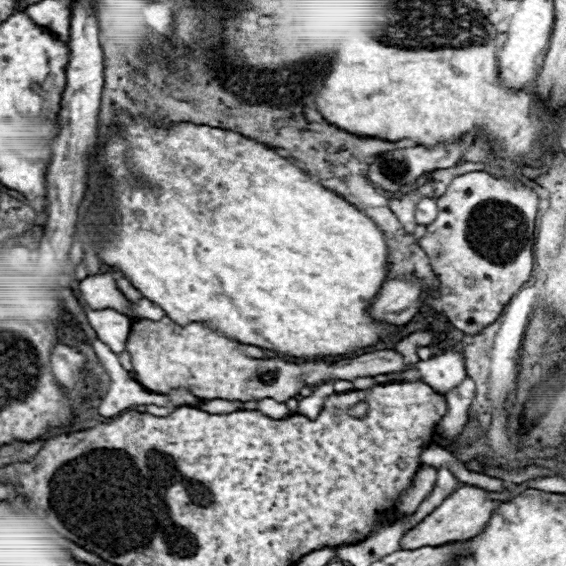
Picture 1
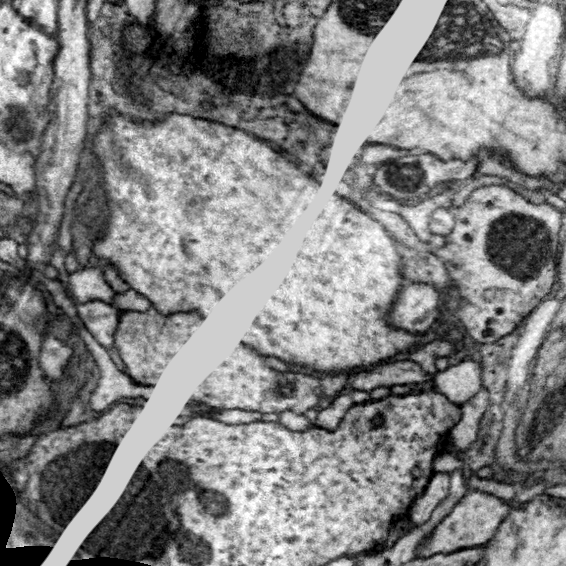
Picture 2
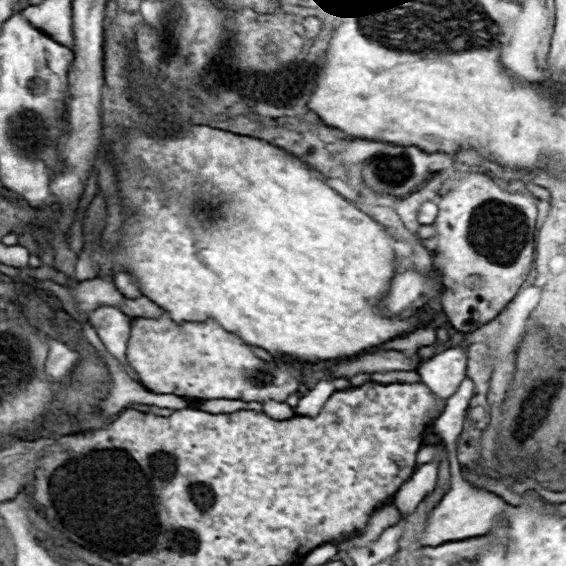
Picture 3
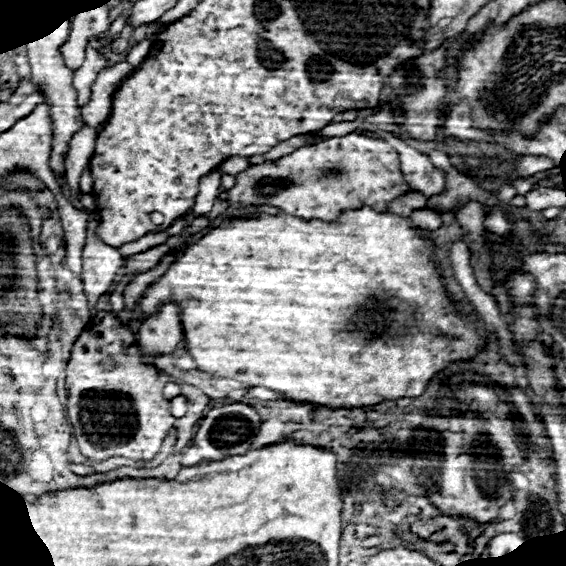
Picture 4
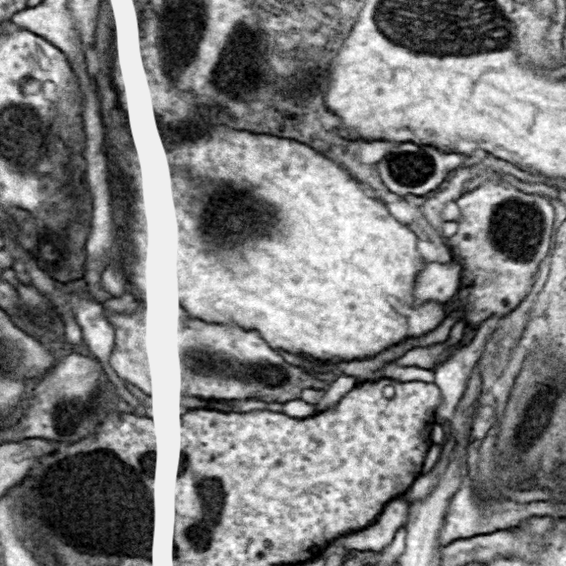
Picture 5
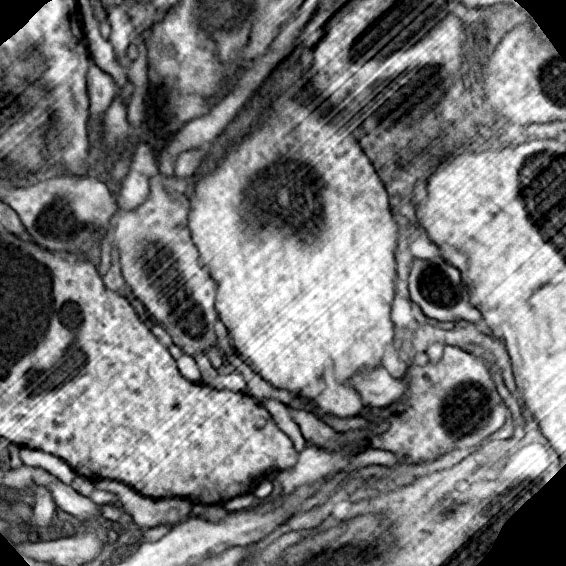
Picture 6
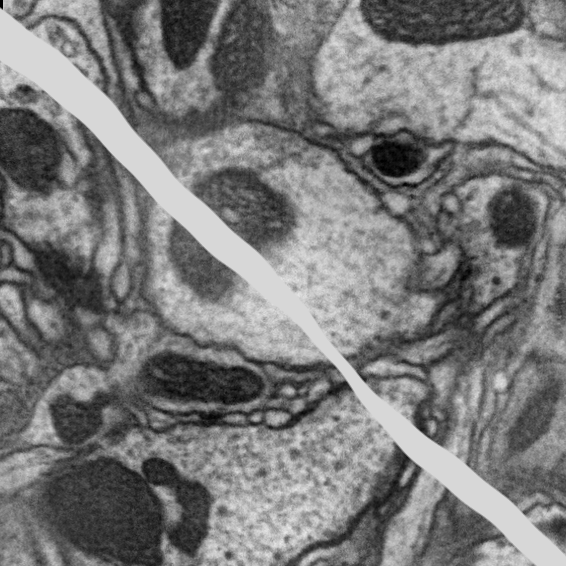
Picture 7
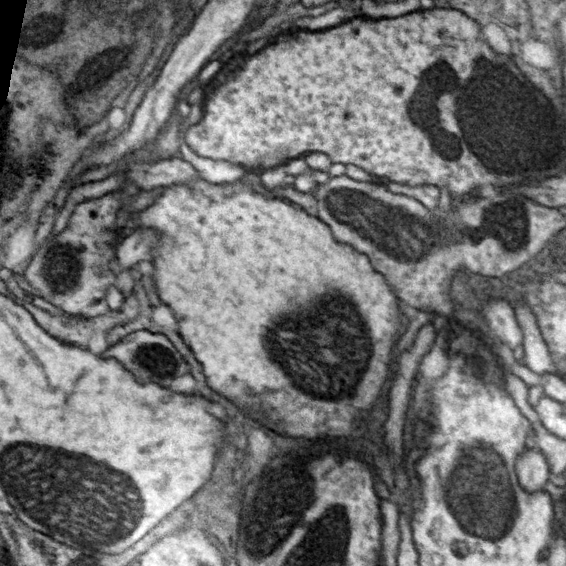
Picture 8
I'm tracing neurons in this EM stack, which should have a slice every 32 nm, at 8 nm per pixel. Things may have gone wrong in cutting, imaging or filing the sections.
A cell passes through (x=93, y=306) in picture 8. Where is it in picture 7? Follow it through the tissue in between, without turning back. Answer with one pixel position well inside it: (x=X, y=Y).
(x=503, y=220)

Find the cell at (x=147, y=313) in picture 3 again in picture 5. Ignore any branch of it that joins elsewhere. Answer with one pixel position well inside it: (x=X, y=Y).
(x=127, y=304)

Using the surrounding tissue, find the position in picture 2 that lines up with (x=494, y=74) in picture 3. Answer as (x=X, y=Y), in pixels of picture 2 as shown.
(x=508, y=83)

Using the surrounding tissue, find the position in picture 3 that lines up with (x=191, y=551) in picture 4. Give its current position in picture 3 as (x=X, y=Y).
(x=476, y=76)

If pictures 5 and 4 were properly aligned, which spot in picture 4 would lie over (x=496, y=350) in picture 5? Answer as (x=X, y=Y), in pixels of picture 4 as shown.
(x=70, y=303)

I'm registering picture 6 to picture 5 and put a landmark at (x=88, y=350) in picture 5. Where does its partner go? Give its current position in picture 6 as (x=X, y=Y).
(x=115, y=193)

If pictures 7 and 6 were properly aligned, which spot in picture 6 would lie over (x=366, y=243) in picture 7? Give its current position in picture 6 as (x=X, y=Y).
(x=356, y=318)

